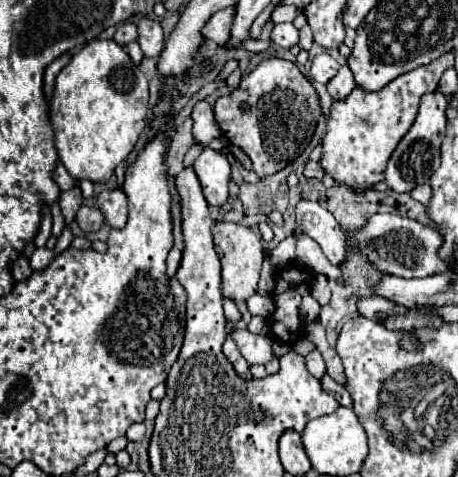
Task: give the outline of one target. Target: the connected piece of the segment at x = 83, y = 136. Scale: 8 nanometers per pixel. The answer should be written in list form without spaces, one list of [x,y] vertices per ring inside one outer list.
[[[98,40],[98,46],[94,48],[94,44],[82,48],[80,52],[76,52],[70,60],[68,66],[62,68],[62,72],[56,76],[56,86],[54,86],[54,96],[52,96],[52,102],[50,102],[50,122],[52,122],[52,128],[54,128],[54,142],[56,142],[56,150],[58,150],[58,156],[60,156],[60,162],[66,166],[68,174],[74,178],[74,180],[90,180],[94,184],[106,184],[110,180],[110,176],[114,174],[114,168],[124,162],[128,158],[128,154],[134,150],[136,142],[138,142],[138,136],[142,134],[144,126],[146,126],[146,116],[148,116],[148,80],[146,76],[142,74],[142,70],[130,60],[128,52],[114,44],[114,40]]]

